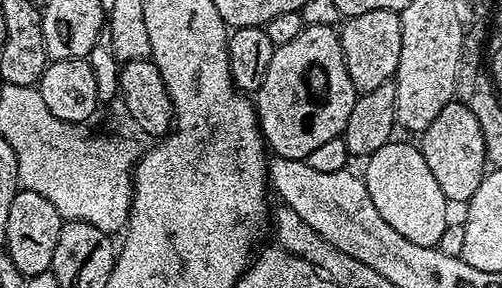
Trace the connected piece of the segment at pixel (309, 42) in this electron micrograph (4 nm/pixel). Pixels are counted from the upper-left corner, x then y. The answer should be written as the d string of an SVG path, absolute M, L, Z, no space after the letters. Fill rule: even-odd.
M305 26L294 41L275 48L270 57L270 69L266 69L266 81L255 92L254 106L260 121L260 129L265 144L276 150L281 159L307 160L314 149L326 145L326 141L339 139L344 134L344 126L350 117L350 109L358 98L356 87L349 77L340 49L340 37L335 26Z

